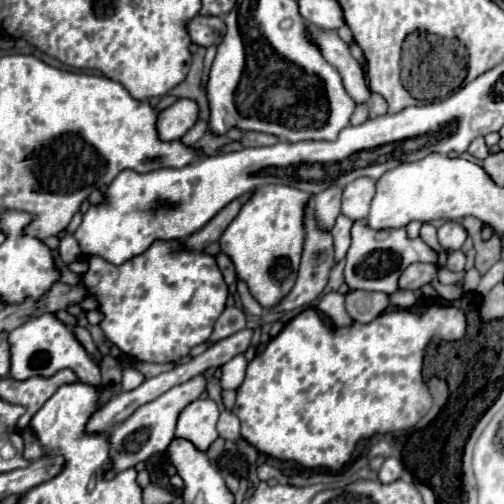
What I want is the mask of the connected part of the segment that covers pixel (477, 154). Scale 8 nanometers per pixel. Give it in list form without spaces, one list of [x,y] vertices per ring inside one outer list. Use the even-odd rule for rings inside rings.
[[[478,136],[478,138],[476,138],[472,144],[470,144],[468,152],[470,152],[474,158],[478,158],[478,160],[484,160],[484,158],[488,156],[488,146],[486,146],[484,138],[482,138],[482,136]]]

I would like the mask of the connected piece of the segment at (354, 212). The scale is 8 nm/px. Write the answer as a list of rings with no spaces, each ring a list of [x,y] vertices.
[[[362,176],[360,180],[354,180],[342,192],[342,214],[350,220],[364,220],[368,216],[368,208],[374,194],[376,182],[372,178]]]

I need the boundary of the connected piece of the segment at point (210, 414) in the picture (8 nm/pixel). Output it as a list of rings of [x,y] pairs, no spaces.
[[[200,398],[188,404],[178,418],[176,436],[192,440],[200,450],[208,450],[208,446],[218,438],[218,432],[216,432],[218,414],[220,410],[216,402],[210,398],[206,400]]]

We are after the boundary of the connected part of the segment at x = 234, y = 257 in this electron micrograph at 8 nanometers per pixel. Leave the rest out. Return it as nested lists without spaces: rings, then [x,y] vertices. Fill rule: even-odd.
[[[262,186],[220,236],[222,252],[230,256],[238,278],[246,282],[252,298],[264,310],[278,308],[294,288],[304,244],[302,214],[308,200],[310,194],[290,186]]]

